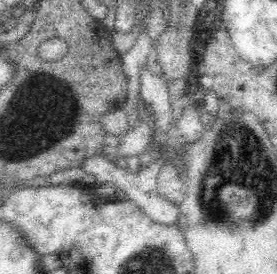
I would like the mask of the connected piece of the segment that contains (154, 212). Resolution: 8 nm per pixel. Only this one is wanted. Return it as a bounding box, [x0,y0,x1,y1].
[80,154,179,225]

